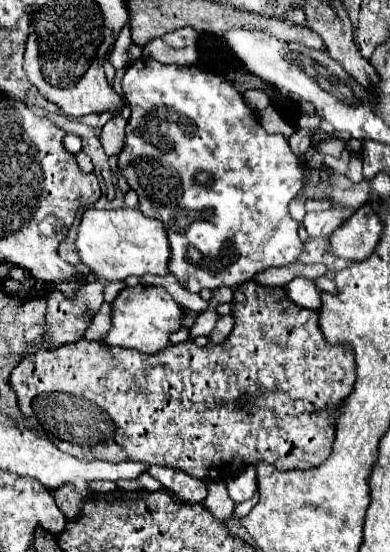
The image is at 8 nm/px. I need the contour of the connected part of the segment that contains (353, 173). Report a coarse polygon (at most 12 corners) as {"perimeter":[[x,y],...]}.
{"perimeter":[[351,154],[347,178],[361,182],[361,154]]}

